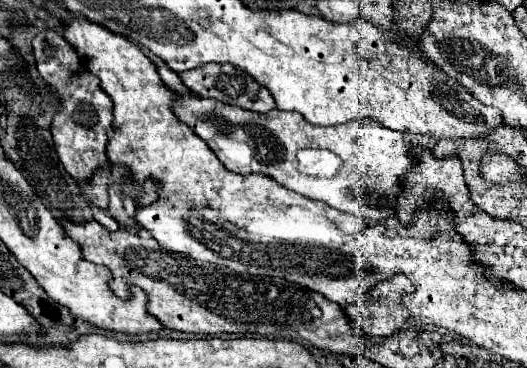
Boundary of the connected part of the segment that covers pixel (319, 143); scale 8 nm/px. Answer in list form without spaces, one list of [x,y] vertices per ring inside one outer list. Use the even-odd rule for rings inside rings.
[[[182,96],[174,112],[202,140],[206,140],[206,144],[230,172],[262,172],[302,196],[322,200],[342,212],[352,212],[356,216],[360,214],[372,220],[394,216],[394,204],[400,192],[398,184],[410,168],[410,158],[402,134],[384,128],[378,120],[364,118],[340,126],[314,126],[308,124],[308,120],[304,120],[304,116],[298,112],[282,112],[274,108],[266,114],[258,114],[196,96]],[[298,148],[326,148],[342,158],[342,174],[338,174],[338,180],[306,178],[296,172]]]

